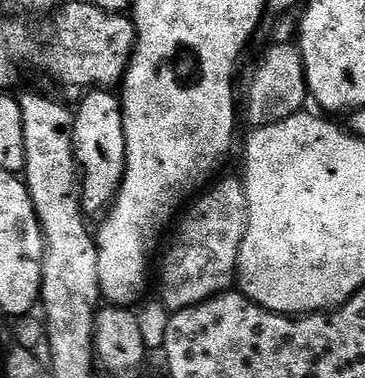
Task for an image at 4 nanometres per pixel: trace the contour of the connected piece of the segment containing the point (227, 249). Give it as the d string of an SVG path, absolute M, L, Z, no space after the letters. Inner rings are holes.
M226 176L215 188L209 188L193 201L194 205L191 203L177 217L172 228L174 237L170 240L170 249L162 256L158 292L170 310L211 300L213 296L227 291L236 280L238 255L244 242L248 218L246 185L239 177L237 180L234 176Z

